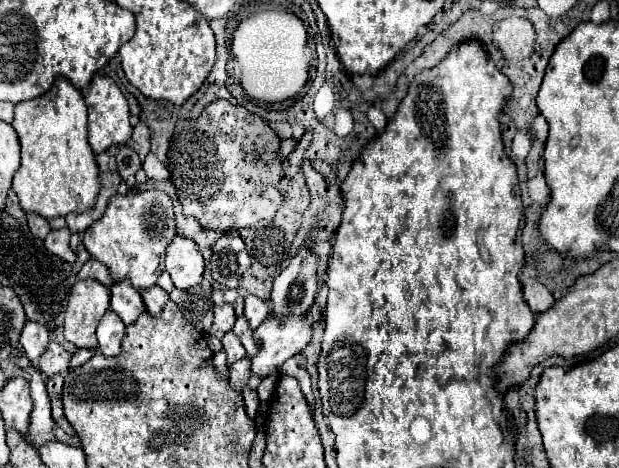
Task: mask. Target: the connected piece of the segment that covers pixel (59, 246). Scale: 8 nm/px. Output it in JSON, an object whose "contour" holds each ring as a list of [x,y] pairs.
{"contour":[[[67,226],[61,228],[61,230],[51,230],[51,232],[47,234],[47,238],[45,238],[45,248],[47,248],[51,254],[59,256],[61,260],[73,264],[77,256],[75,256],[75,252],[69,248],[69,236],[71,236],[71,232],[69,232]]]}

